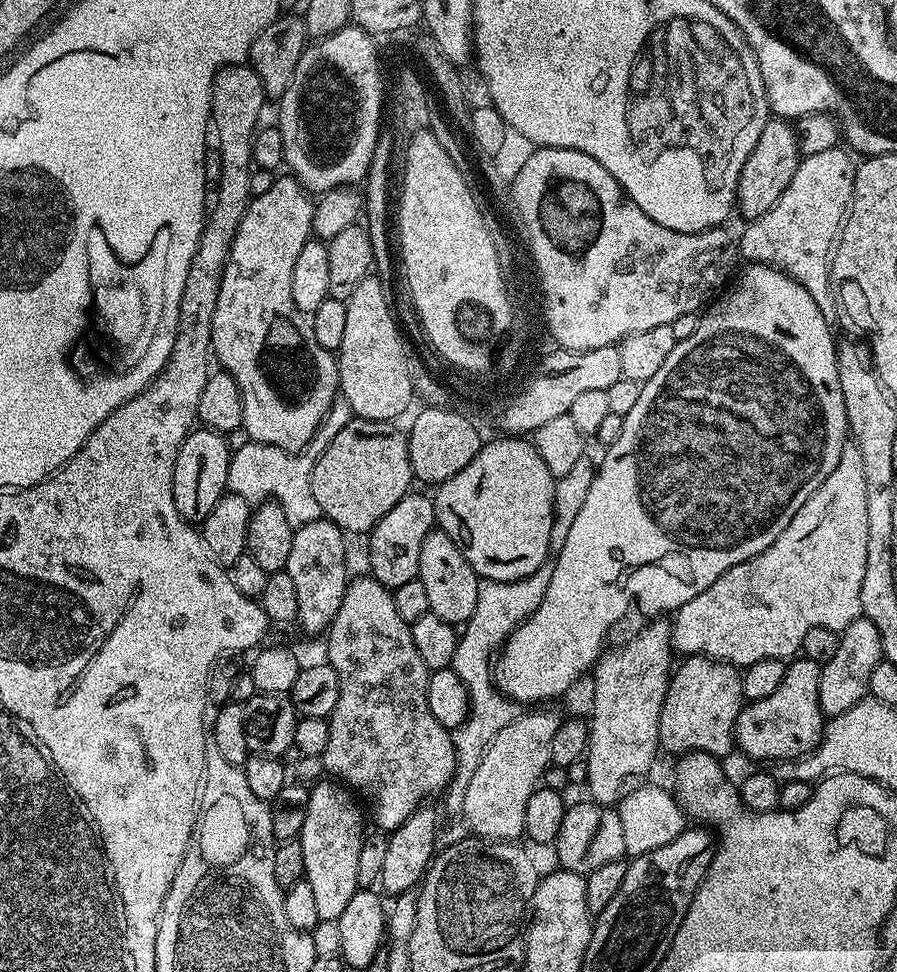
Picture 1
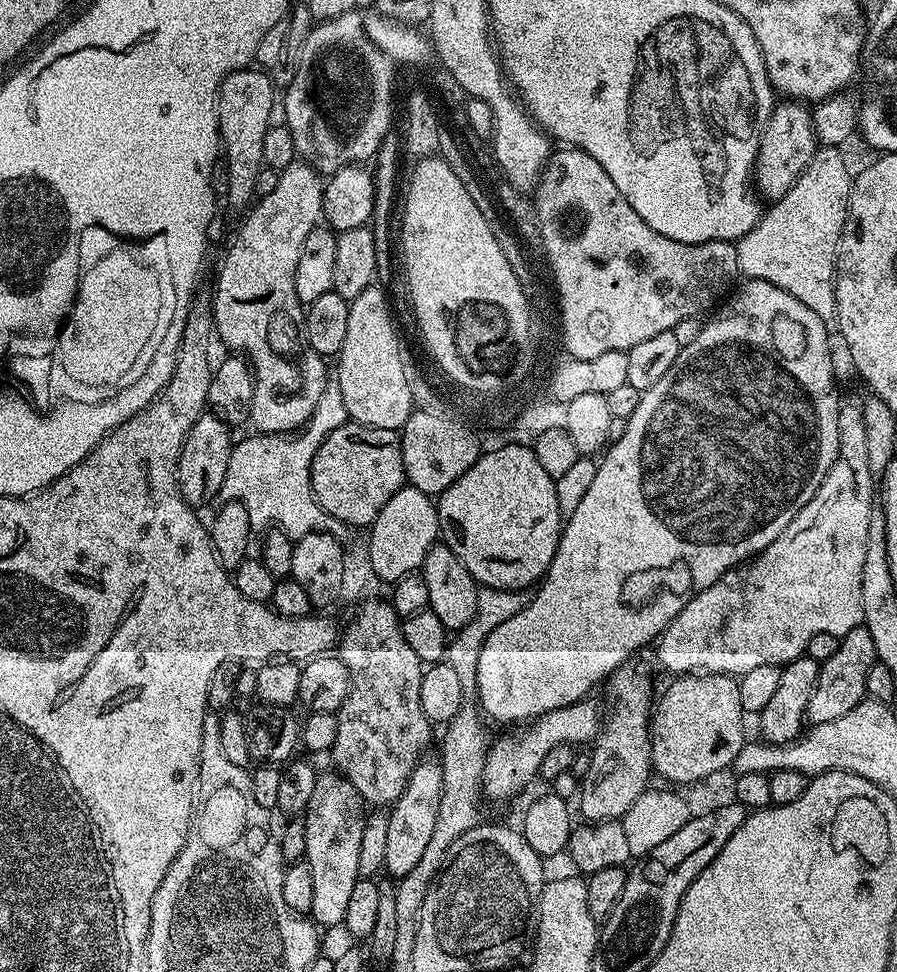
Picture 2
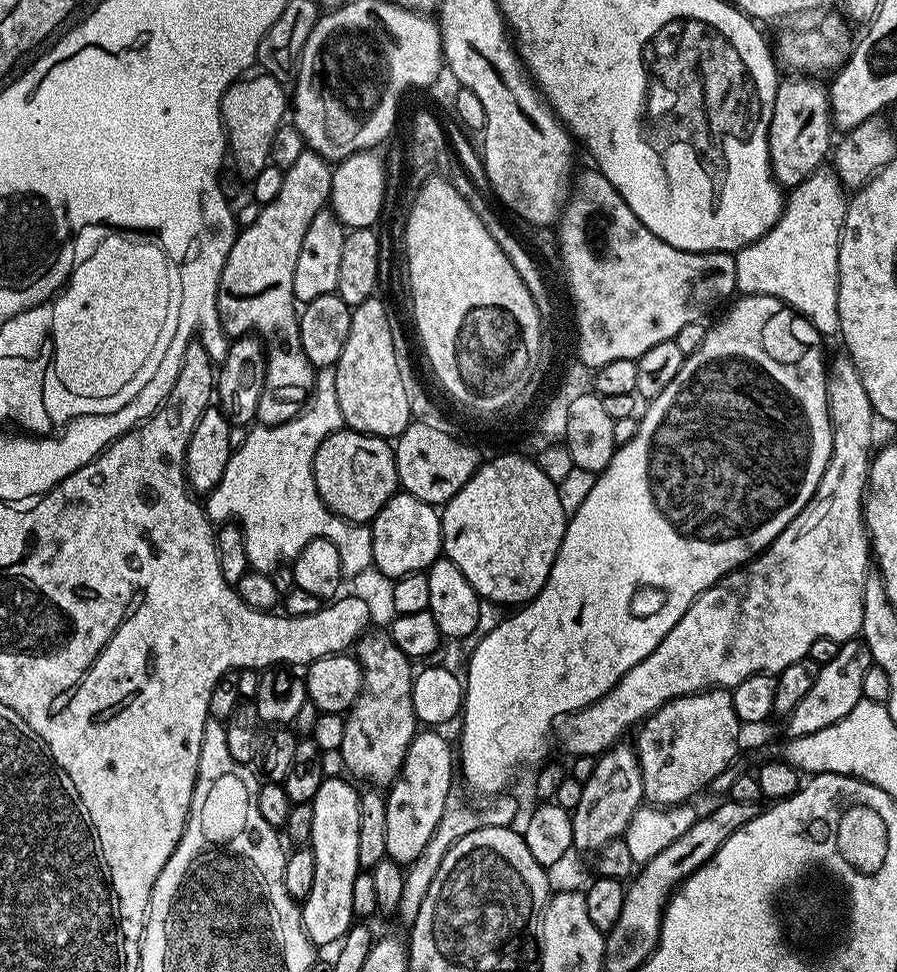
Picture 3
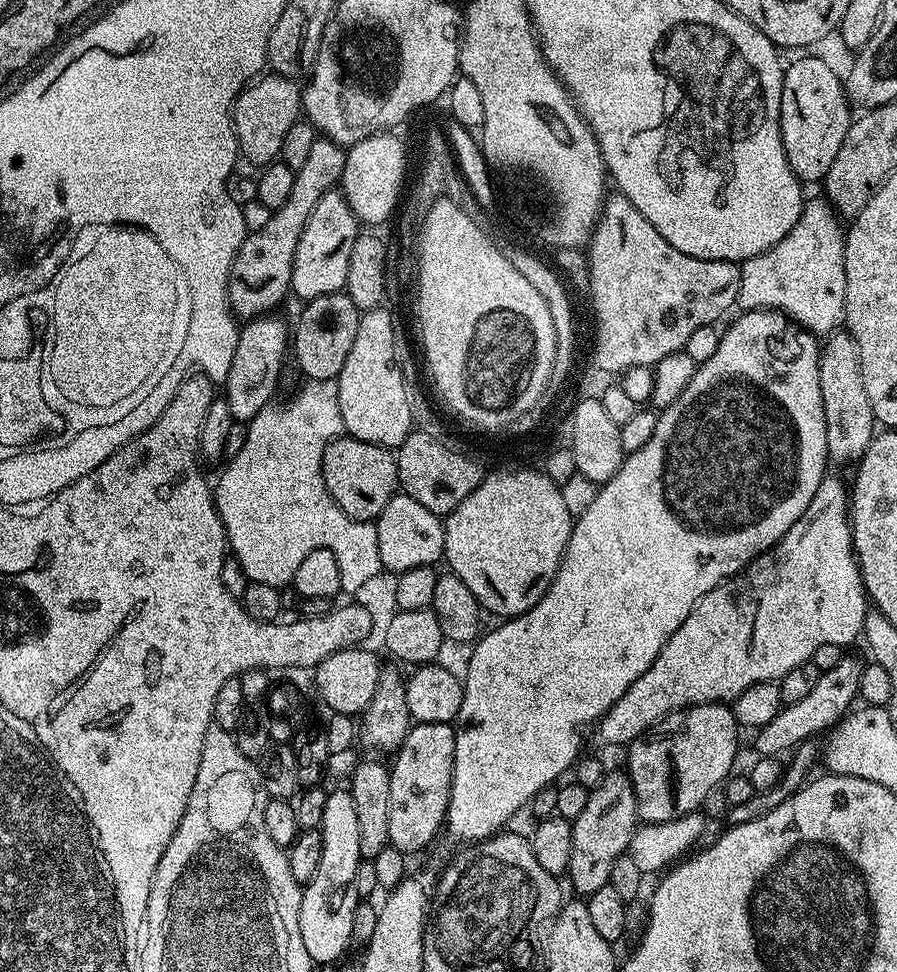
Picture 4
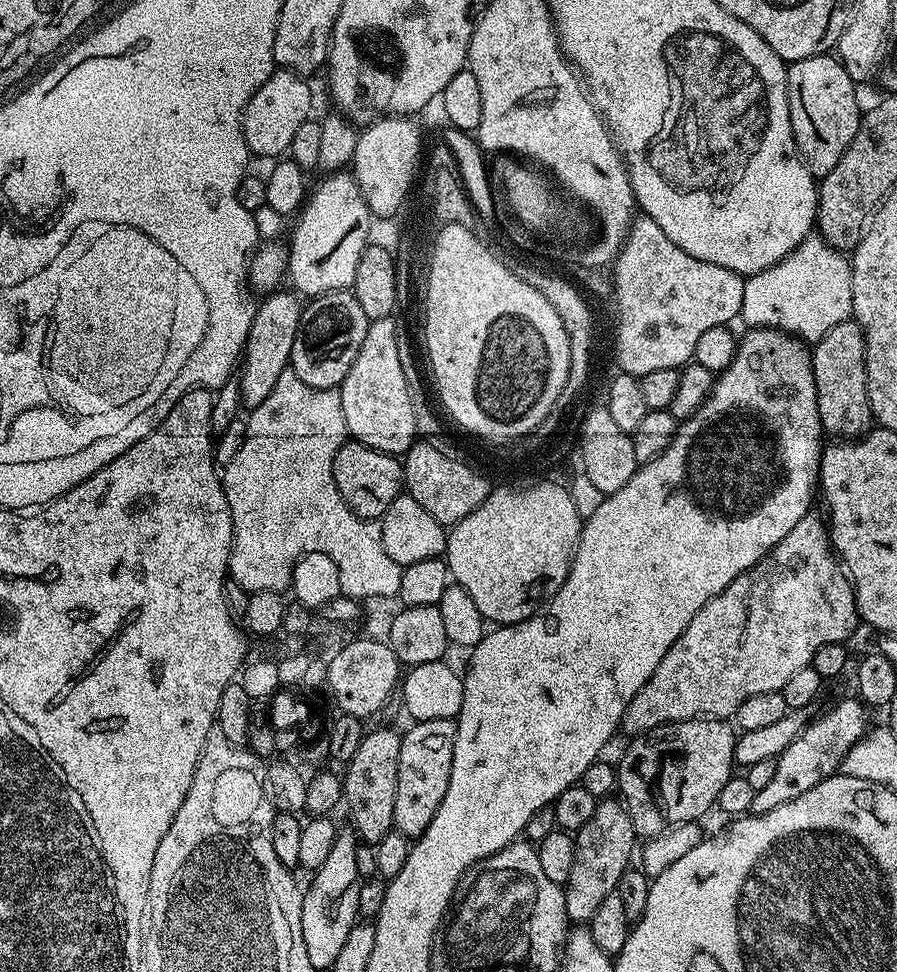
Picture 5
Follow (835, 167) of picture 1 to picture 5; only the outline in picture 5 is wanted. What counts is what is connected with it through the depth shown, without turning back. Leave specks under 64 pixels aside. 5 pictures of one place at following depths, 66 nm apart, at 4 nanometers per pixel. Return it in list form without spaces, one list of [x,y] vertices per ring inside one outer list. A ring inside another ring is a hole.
[[[809,234],[786,258],[764,272],[747,277],[742,294],[742,310],[739,319],[748,323],[749,329],[776,328],[788,332],[804,342],[815,342],[822,338],[838,322],[852,315],[852,262],[841,249],[830,246],[818,234]]]

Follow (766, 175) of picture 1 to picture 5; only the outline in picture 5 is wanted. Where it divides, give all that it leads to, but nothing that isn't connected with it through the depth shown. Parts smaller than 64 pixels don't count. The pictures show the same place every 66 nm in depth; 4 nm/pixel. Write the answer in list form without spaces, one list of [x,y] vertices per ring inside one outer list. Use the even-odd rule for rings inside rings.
[[[825,54],[814,58],[793,60],[787,65],[788,70],[788,105],[790,106],[790,126],[794,130],[794,142],[798,146],[800,156],[808,163],[812,175],[823,178],[838,166],[838,158],[846,154],[846,146],[854,142],[854,134],[858,134],[858,126],[862,115],[862,107],[856,101],[857,81],[850,78],[843,63],[835,55]]]

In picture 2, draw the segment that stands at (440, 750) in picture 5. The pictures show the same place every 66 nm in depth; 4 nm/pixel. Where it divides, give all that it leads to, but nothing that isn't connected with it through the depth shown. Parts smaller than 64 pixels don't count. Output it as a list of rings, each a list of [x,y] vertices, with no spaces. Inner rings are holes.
[[[421,759],[416,765],[403,794],[387,813],[386,862],[383,871],[389,872],[393,878],[405,876],[410,874],[410,870],[414,870],[434,834],[434,822],[438,822],[438,806],[442,798],[442,770],[435,759],[428,759]]]

